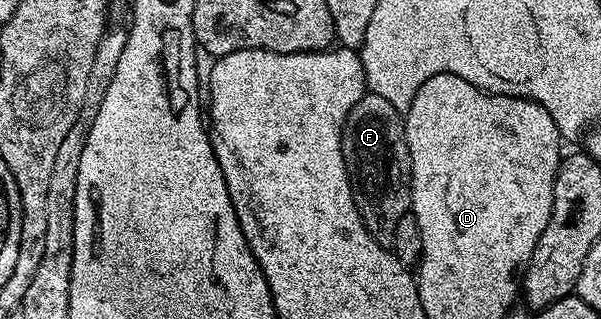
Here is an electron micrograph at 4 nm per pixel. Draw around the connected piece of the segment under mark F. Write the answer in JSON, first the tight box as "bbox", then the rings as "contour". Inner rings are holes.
{"bbox":[343,94,411,247],"contour":[[[364,94],[343,125],[343,159],[361,220],[382,246],[390,247],[397,223],[411,208],[411,157],[401,111],[381,96]]]}

